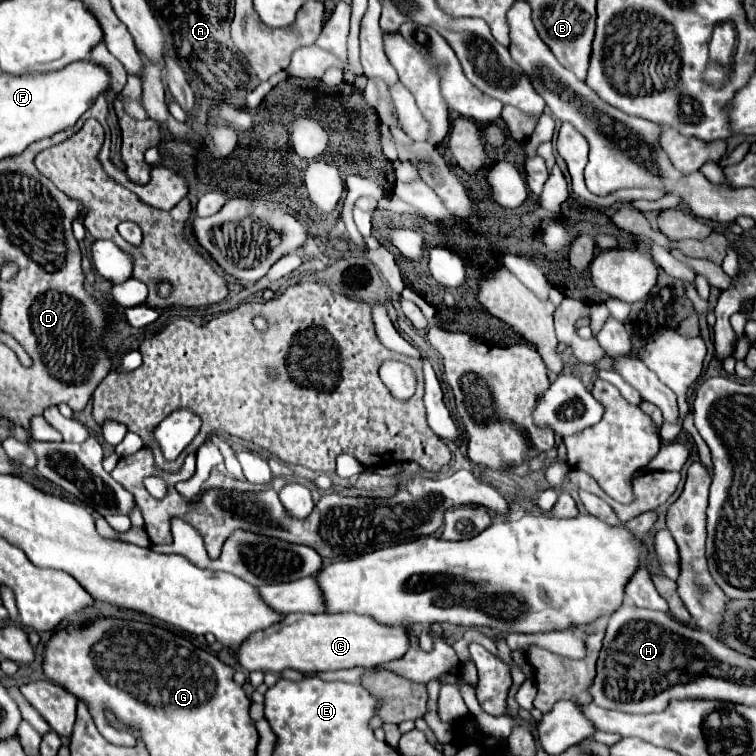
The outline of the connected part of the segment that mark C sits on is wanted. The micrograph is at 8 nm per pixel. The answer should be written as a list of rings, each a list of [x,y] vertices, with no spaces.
[[[354,612],[346,614],[288,614],[282,622],[252,634],[240,648],[238,648],[238,662],[248,670],[270,670],[270,672],[282,672],[284,668],[294,668],[302,674],[316,674],[326,670],[340,670],[340,668],[374,668],[392,660],[402,658],[410,648],[410,626],[386,626],[372,620],[372,616],[360,616]]]

